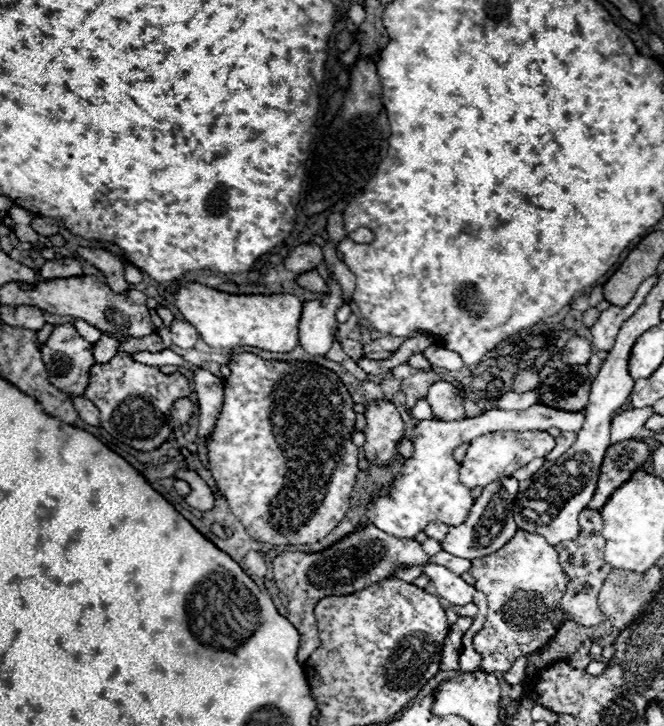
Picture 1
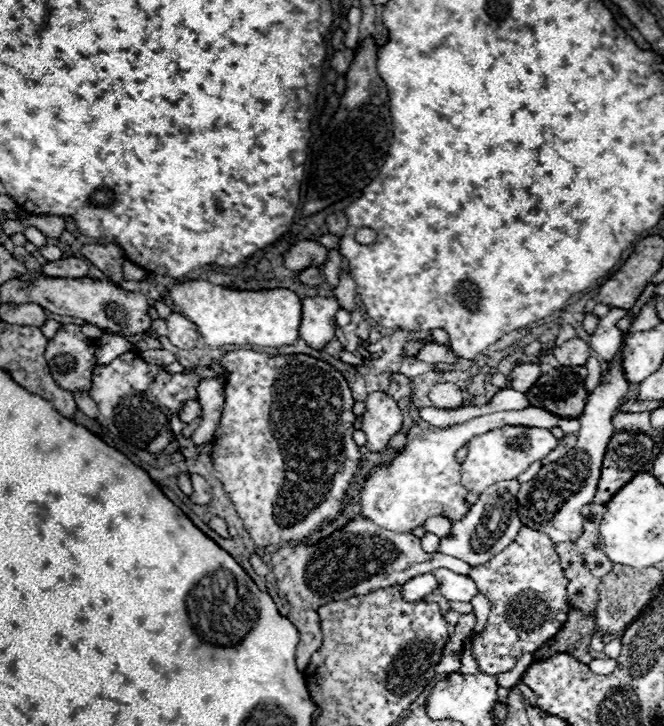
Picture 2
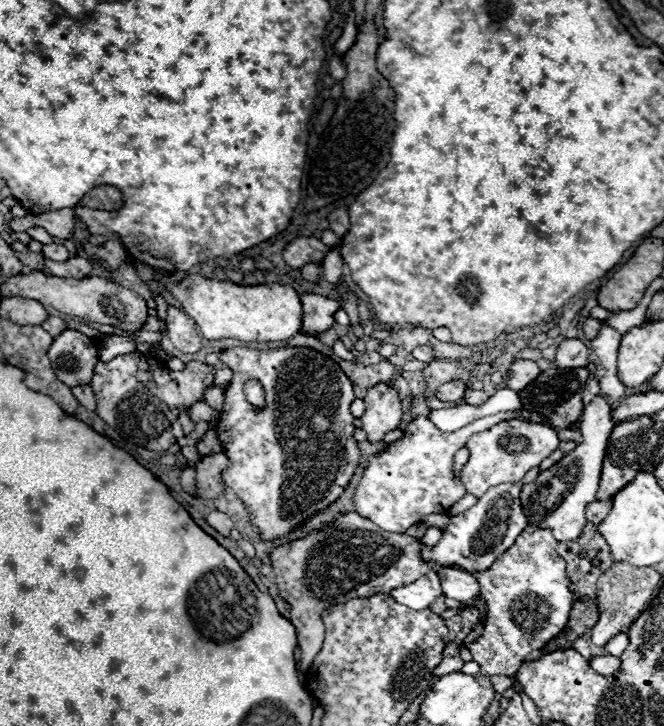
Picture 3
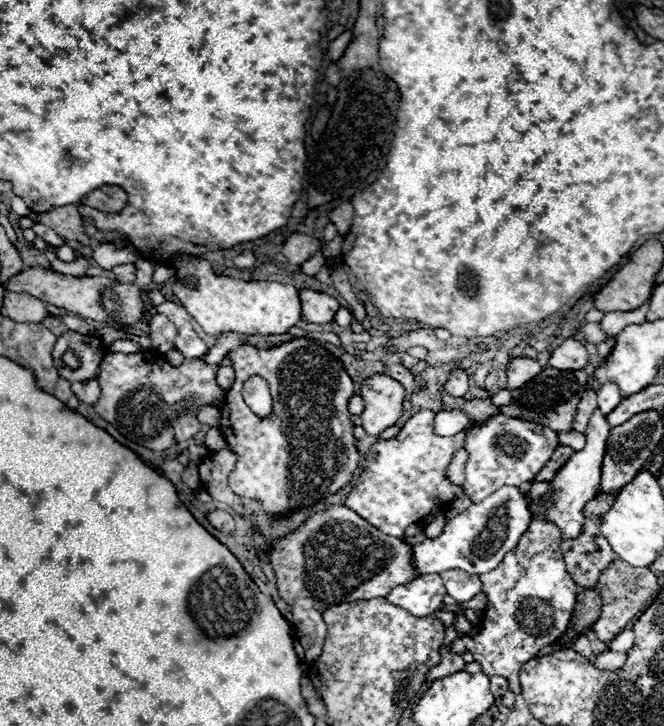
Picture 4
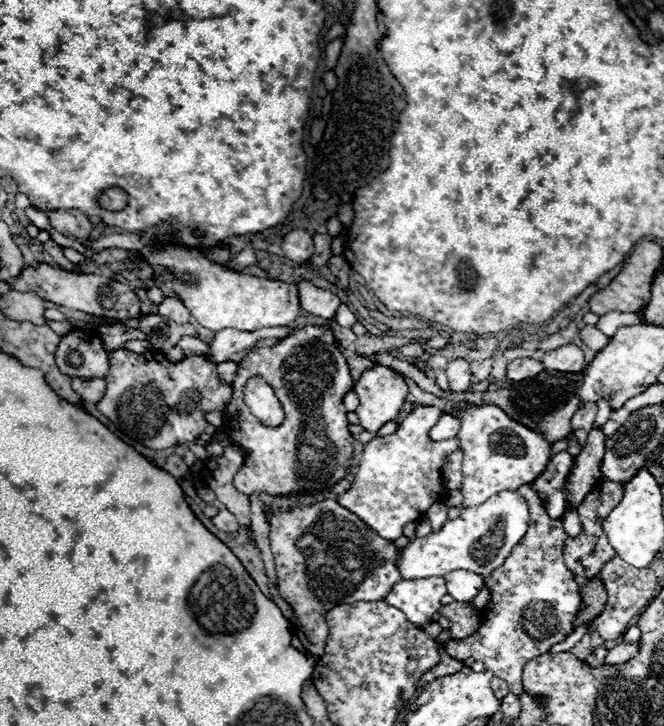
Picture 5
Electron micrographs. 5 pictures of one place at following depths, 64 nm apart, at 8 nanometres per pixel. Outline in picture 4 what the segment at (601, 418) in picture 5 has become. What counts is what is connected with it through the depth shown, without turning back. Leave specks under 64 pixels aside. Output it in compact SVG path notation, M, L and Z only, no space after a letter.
M606 384L606 386L598 392L598 408L602 410L604 416L608 416L618 404L620 404L620 394L618 394L616 384Z

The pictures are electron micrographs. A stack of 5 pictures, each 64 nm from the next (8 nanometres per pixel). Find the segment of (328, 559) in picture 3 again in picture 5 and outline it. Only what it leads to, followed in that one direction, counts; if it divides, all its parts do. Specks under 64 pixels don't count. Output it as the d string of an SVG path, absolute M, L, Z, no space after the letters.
M324 498L312 506L296 506L290 510L268 508L266 520L270 524L270 548L278 570L278 590L294 608L298 618L294 634L310 654L324 654L328 610L360 600L382 600L392 584L402 580L396 568L400 548L380 538L336 500Z

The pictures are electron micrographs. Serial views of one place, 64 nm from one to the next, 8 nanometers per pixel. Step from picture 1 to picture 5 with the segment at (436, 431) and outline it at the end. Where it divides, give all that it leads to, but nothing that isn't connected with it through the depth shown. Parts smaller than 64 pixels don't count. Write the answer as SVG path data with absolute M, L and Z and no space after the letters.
M418 406L398 422L394 434L372 438L362 450L362 462L350 490L338 496L338 502L344 508L356 514L386 540L400 538L404 524L422 518L424 510L444 496L440 468L446 454L458 450L458 437L444 442L432 442L428 432L438 422L438 418L440 408Z

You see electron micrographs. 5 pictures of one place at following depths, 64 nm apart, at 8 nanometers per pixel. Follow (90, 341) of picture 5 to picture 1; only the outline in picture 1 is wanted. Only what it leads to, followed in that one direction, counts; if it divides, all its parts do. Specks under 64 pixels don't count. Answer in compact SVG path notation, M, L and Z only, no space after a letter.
M60 324L52 330L50 338L44 342L42 346L42 360L48 368L48 380L68 392L70 396L78 396L88 388L88 380L90 380L90 368L96 364L94 356L92 356L92 344L88 344L74 328L74 324Z

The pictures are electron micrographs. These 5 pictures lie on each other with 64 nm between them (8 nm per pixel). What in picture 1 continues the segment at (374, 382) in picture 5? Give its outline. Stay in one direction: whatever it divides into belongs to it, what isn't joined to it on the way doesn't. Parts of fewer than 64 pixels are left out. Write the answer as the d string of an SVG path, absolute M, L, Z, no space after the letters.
M372 400L366 404L366 444L364 454L376 464L388 464L396 454L396 442L404 436L404 422L390 400Z

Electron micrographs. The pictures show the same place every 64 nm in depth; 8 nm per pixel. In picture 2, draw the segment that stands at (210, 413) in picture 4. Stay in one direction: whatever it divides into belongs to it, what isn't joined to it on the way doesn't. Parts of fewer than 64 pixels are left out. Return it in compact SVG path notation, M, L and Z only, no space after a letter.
M196 400L186 402L180 410L180 420L186 420L186 424L190 424L192 420L198 420L200 416L202 416L202 406Z

